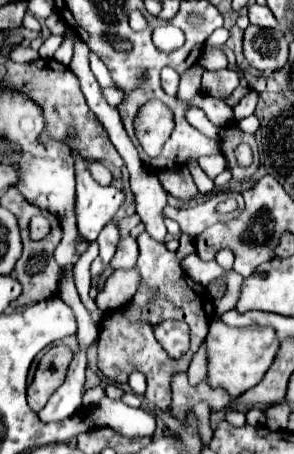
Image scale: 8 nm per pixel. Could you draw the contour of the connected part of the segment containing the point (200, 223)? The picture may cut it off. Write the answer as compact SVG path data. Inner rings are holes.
M213 196L207 202L197 204L193 208L171 208L171 206L167 206L165 208L165 216L175 220L185 234L195 238L205 228L209 228L211 224L219 222L219 214L215 212L217 204L219 204L219 196Z

